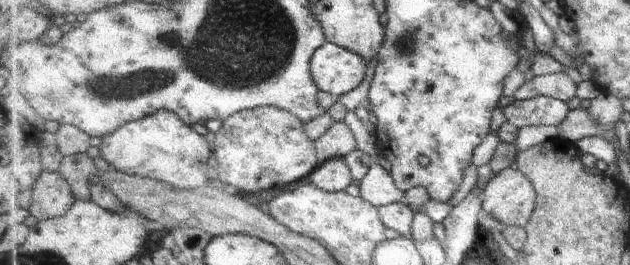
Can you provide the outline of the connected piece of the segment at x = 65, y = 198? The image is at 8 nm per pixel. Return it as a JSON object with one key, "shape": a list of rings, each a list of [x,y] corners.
{"shape":[[[46,172],[36,182],[32,194],[32,207],[28,208],[32,221],[44,221],[65,216],[76,200],[71,186],[58,172]]]}

